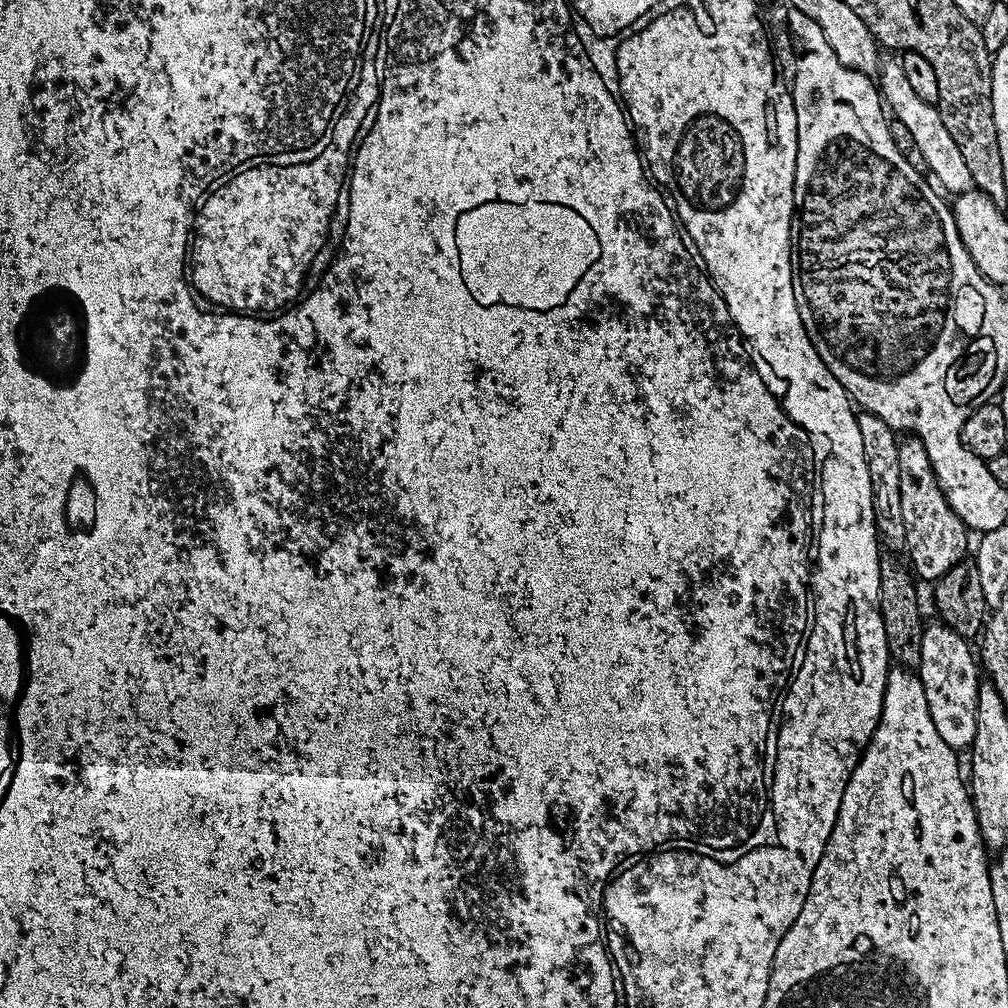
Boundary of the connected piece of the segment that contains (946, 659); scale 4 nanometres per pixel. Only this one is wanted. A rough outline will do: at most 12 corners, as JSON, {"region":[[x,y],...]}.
{"region":[[943,622],[922,634],[918,675],[942,742],[974,742],[982,672]]}

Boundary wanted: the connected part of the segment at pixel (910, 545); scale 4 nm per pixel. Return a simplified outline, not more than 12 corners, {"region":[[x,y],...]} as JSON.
{"region":[[898,446],[906,553],[921,581],[965,559],[969,529],[926,446]]}

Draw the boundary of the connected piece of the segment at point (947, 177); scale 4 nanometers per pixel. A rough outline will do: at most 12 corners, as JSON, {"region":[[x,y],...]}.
{"region":[[881,59],[878,91],[951,194],[973,187],[942,114]]}

